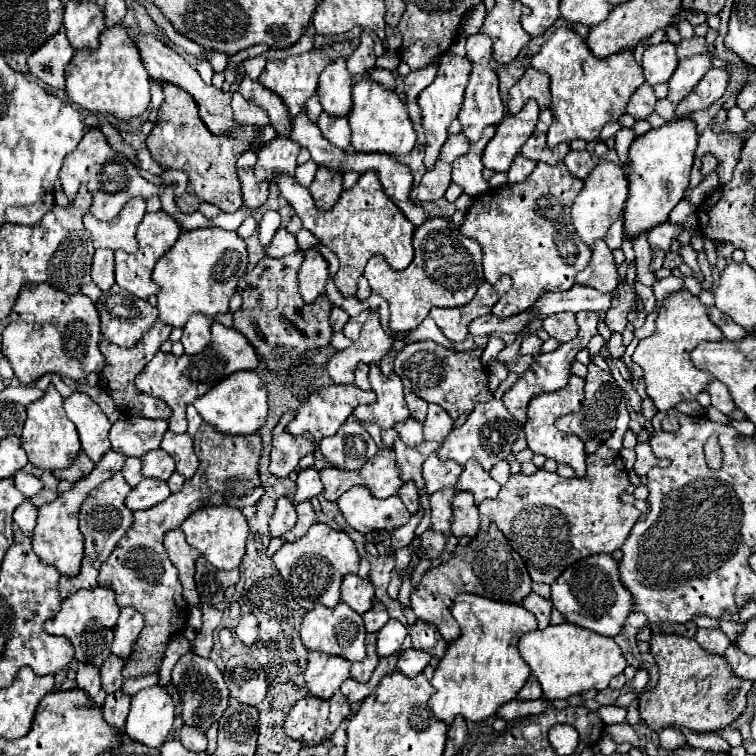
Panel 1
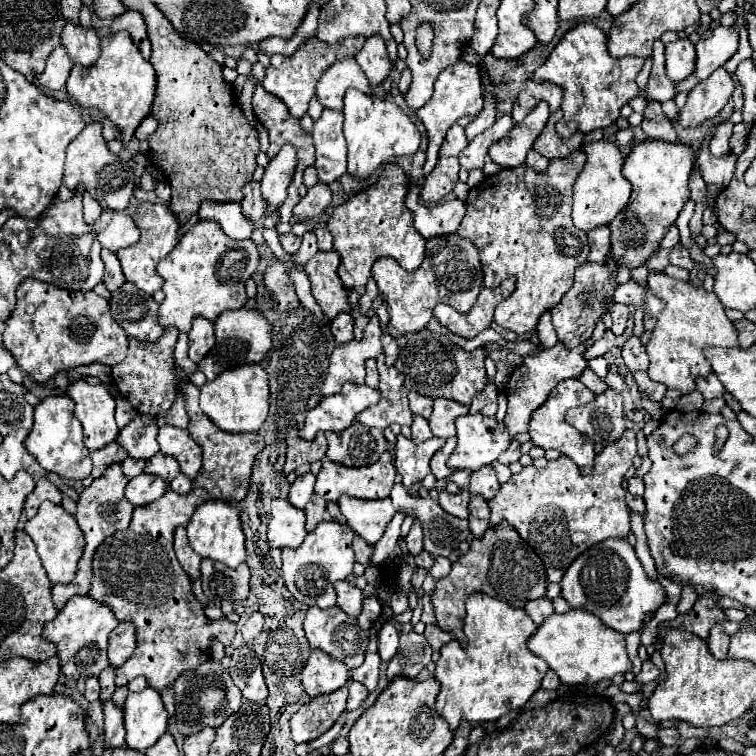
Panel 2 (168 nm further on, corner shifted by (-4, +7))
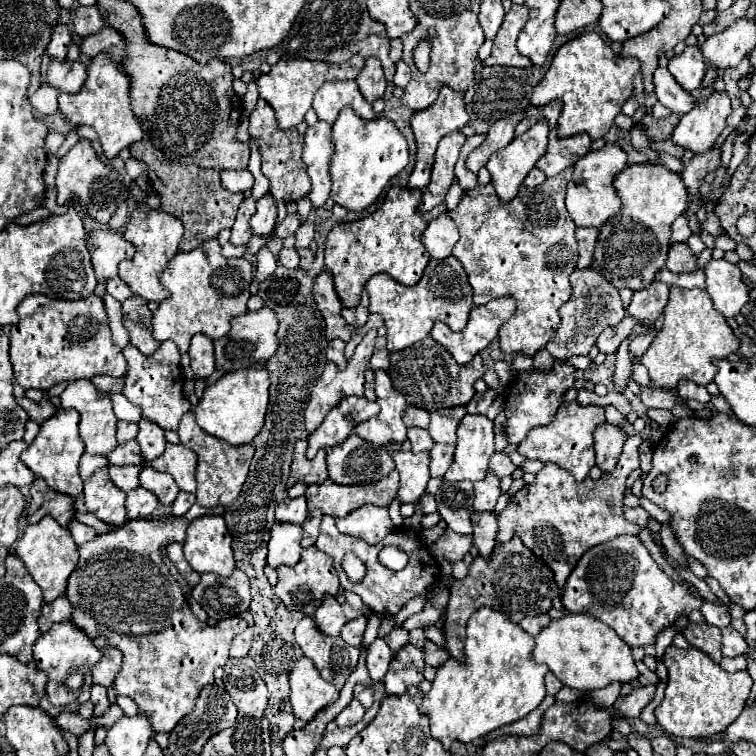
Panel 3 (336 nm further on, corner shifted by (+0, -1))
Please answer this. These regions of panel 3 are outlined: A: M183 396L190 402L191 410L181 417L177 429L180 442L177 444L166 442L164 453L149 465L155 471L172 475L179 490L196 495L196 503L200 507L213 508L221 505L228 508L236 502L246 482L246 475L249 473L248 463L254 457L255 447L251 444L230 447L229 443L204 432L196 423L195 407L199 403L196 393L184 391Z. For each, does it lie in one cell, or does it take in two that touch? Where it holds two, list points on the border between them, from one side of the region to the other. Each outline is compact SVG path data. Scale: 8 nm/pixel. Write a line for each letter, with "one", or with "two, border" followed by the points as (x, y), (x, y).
A: two, border (179, 442), (187, 446), (197, 456), (195, 493)

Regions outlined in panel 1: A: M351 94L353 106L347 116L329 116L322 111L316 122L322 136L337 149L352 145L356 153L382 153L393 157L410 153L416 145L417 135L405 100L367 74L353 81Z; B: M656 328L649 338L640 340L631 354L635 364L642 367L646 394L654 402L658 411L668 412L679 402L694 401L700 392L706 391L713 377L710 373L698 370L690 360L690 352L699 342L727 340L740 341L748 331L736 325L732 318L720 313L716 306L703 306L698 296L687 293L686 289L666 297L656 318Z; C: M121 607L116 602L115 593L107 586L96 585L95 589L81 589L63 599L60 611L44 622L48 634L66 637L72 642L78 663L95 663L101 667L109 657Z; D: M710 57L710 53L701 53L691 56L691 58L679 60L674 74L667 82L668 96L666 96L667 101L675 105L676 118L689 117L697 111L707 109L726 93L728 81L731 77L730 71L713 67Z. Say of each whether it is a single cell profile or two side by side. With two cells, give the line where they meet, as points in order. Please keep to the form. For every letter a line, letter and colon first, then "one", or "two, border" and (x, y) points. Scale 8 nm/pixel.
A: two, border (347, 116), (348, 125), (351, 129), (351, 144)
B: two, border (707, 308), (706, 312), (709, 319), (724, 337)
C: one
D: two, border (713, 67), (694, 87), (675, 105)

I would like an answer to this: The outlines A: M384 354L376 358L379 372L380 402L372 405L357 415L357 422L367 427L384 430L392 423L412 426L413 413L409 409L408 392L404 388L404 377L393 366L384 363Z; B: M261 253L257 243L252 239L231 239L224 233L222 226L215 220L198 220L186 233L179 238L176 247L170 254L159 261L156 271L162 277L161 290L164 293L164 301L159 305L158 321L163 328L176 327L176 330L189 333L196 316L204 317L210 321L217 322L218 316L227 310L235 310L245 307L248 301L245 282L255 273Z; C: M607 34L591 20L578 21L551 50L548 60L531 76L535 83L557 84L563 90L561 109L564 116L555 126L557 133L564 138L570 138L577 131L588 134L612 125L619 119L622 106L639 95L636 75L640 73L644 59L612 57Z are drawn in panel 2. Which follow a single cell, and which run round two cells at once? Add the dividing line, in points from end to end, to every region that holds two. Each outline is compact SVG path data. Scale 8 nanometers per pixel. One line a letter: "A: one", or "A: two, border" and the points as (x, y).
A: one
B: one
C: one

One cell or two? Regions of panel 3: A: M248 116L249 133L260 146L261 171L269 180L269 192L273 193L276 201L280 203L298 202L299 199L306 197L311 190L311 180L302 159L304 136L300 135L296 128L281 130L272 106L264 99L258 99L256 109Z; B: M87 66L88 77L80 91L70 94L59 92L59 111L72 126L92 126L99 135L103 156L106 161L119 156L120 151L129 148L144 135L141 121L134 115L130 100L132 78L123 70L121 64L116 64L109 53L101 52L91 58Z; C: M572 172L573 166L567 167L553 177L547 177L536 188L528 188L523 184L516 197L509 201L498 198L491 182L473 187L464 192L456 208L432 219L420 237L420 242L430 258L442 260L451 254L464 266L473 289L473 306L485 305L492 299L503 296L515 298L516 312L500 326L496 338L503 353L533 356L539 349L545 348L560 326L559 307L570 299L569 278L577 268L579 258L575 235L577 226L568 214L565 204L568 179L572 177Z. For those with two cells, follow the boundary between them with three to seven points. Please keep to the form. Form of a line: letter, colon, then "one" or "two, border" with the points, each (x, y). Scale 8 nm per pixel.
A: one
B: one
C: two, border (447, 211), (455, 222), (458, 231), (458, 239), (453, 245), (451, 254)

